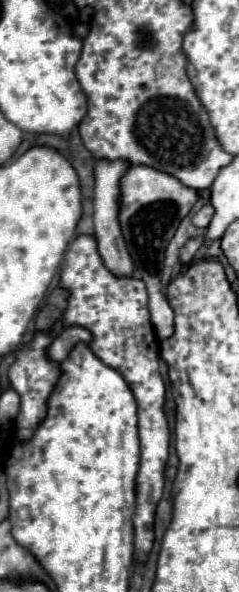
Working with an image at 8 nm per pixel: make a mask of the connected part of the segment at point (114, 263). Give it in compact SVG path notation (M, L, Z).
M97 161L95 165L95 239L99 247L99 255L103 259L103 265L117 277L131 277L133 275L133 261L127 253L125 239L119 229L119 179L123 177L127 165L123 161Z

